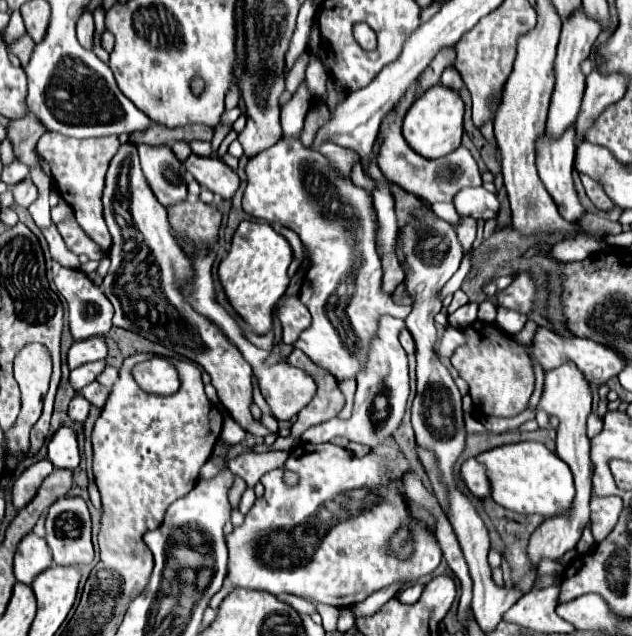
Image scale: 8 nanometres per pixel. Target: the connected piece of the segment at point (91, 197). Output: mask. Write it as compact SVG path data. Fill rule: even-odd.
M46 132L38 140L38 154L50 164L54 184L60 192L60 196L72 206L76 212L78 224L82 230L102 246L102 250L110 248L110 232L106 228L104 216L102 216L102 190L104 190L104 176L108 170L108 162L116 154L120 146L118 136L104 136L104 138L86 138L86 140L76 140L76 138L66 138L58 136L52 132Z

